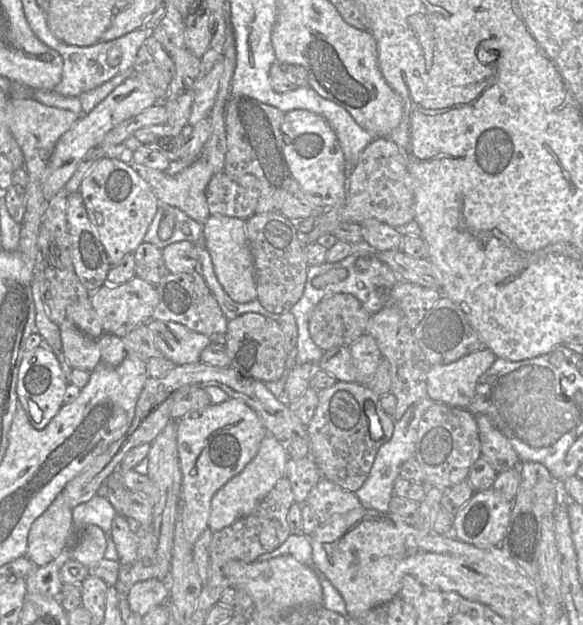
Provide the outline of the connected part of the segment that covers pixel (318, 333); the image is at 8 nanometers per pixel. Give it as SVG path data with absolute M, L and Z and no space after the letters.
M346 293L330 295L310 316L310 337L324 351L349 346L366 332L370 315L355 296Z

